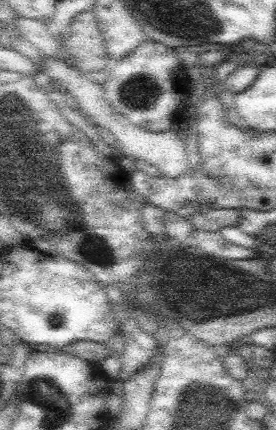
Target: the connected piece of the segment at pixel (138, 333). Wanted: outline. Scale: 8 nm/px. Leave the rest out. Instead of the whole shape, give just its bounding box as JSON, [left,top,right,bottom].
[118,318,158,383]

